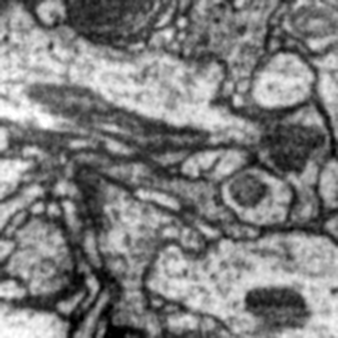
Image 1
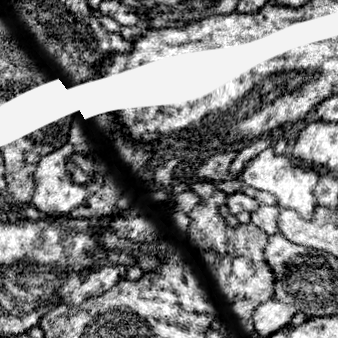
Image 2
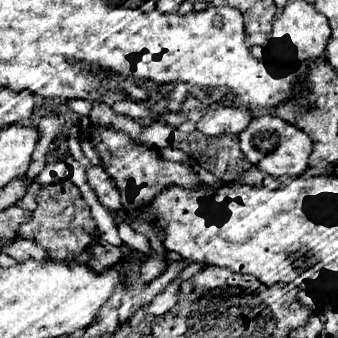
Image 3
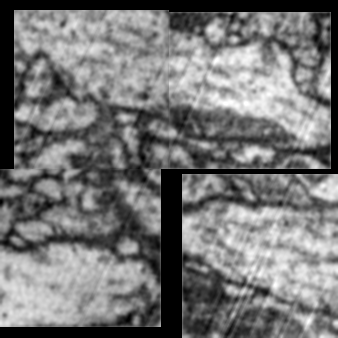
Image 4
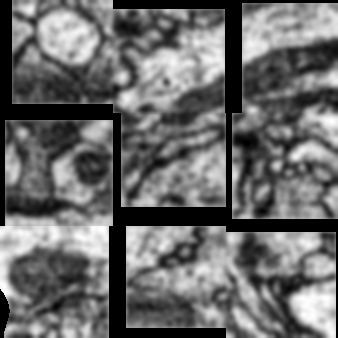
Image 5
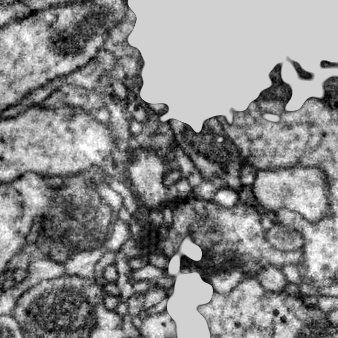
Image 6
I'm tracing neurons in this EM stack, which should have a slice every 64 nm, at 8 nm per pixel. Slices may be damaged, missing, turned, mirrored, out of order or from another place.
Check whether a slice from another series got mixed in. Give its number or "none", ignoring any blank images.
6

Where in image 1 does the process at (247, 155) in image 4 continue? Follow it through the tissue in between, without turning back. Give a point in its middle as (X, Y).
(216, 165)

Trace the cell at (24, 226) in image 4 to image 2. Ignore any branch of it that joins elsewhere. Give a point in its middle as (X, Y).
(271, 318)

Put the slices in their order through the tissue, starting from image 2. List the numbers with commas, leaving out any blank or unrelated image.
2, 5, 1, 3, 4

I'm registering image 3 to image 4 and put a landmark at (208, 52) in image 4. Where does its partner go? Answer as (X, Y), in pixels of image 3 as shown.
(161, 25)

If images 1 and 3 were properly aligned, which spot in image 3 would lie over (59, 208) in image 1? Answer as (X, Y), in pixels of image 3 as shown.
(81, 173)

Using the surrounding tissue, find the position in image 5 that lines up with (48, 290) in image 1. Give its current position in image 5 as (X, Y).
(287, 260)

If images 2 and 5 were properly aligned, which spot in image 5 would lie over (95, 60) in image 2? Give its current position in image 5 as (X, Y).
(156, 60)

